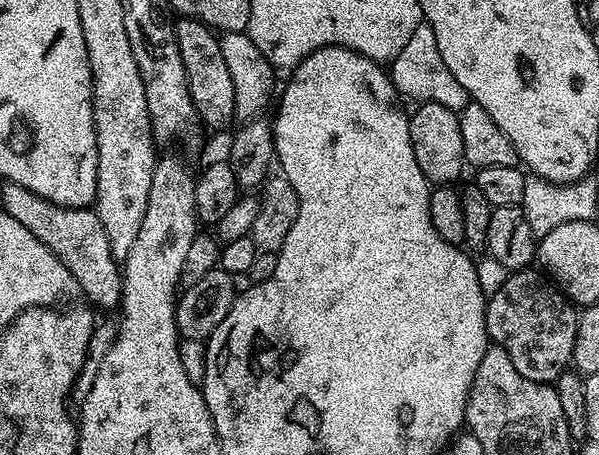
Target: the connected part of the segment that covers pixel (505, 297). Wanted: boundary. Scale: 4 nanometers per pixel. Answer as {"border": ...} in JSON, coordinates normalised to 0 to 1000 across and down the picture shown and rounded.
{"border":[[[853,598],[846,607],[841,631],[835,631],[835,640],[816,646],[811,664],[811,734],[823,756],[848,771],[848,789],[855,789],[855,807],[861,807],[861,815],[868,815],[875,833],[917,846],[930,840],[933,824],[953,809],[958,791],[967,681],[930,626],[913,615],[903,598],[898,598],[900,602],[891,598]]]}

